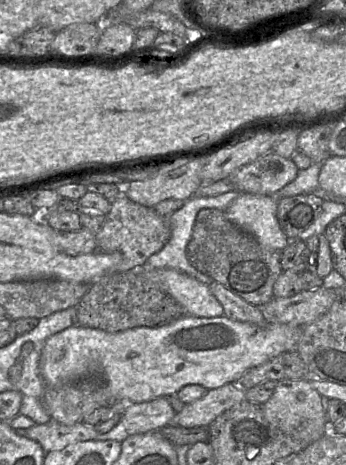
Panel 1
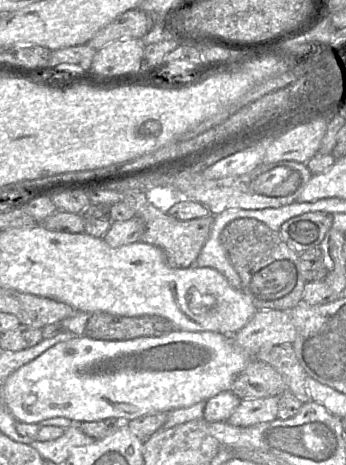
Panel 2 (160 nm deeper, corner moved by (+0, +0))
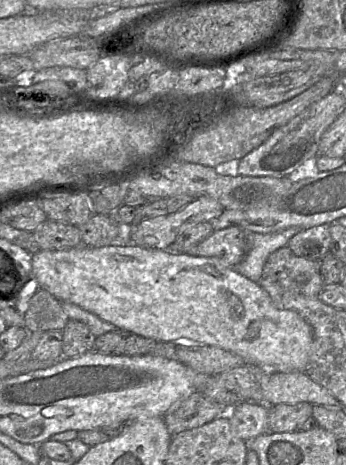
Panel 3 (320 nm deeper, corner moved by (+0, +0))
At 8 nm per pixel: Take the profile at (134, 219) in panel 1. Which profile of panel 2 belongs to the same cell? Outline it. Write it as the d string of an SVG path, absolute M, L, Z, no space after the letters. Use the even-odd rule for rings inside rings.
M124 190L121 192L121 201L127 202L135 209L136 217L139 218L145 226L141 242L152 244L160 248L169 266L178 268L192 266L209 238L213 224L213 216L209 215L207 217L186 221L174 219L166 212L161 211L151 204L146 198L145 192L146 191L135 190Z

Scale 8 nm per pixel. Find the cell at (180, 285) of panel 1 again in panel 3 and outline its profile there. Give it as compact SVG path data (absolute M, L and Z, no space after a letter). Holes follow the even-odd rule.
M82 244L66 250L40 249L32 254L32 270L40 287L60 302L76 304L119 329L162 342L191 340L217 346L267 371L305 371L313 343L311 325L297 312L277 307L259 283L219 259L134 244L100 247Z

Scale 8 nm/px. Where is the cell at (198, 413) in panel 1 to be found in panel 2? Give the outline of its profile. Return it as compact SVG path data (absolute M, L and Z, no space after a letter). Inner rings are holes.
M278 396L242 399L227 422L235 426L253 426L278 418Z

